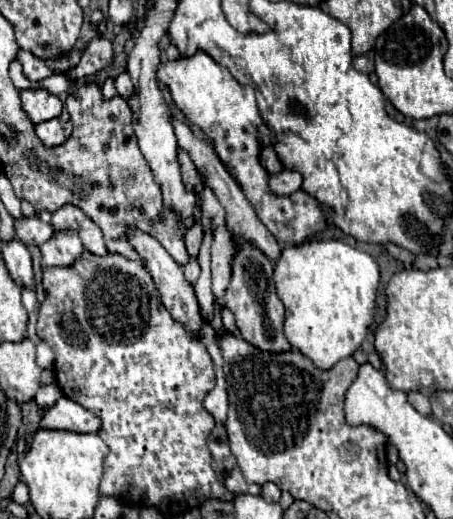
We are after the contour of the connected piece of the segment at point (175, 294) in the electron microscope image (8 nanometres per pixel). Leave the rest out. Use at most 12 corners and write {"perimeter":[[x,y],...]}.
{"perimeter":[[127,227],[163,305],[193,335],[201,313],[183,267],[149,233]]}

